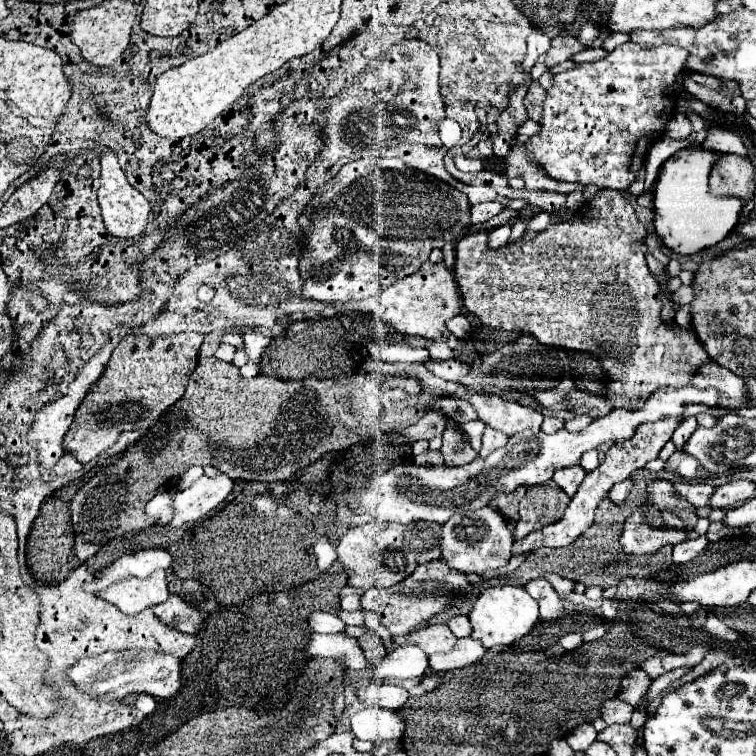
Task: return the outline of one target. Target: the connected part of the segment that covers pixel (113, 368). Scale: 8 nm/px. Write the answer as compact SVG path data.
M177 333L159 339L145 335L123 339L113 351L103 377L77 409L75 421L63 439L65 449L81 463L89 463L113 447L123 431L151 429L153 421L183 397L189 375L197 367L203 337L203 333Z

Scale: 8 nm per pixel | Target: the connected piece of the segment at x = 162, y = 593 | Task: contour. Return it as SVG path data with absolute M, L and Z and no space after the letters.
M155 571L147 579L125 577L123 581L115 583L109 589L105 589L103 593L99 593L99 597L117 605L117 609L121 613L137 615L147 607L167 601L167 597L169 597L167 573Z

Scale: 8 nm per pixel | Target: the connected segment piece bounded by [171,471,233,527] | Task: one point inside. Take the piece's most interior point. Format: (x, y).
(206, 493)

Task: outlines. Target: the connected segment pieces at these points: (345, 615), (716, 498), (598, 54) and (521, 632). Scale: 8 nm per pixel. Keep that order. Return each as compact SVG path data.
M359 609L359 611L341 611L339 619L345 625L365 625L365 611L363 609Z
M729 481L715 489L713 497L709 499L711 507L739 507L747 499L753 497L755 485L751 481Z
M585 49L577 55L573 55L573 61L577 61L577 63L595 63L595 61L603 59L605 55L607 55L605 49Z
M511 585L489 587L479 595L477 603L473 605L469 621L473 625L471 637L481 641L485 649L493 649L493 647L511 645L521 637L529 635L533 631L533 625L539 621L539 609L537 601L523 587L511 587Z

